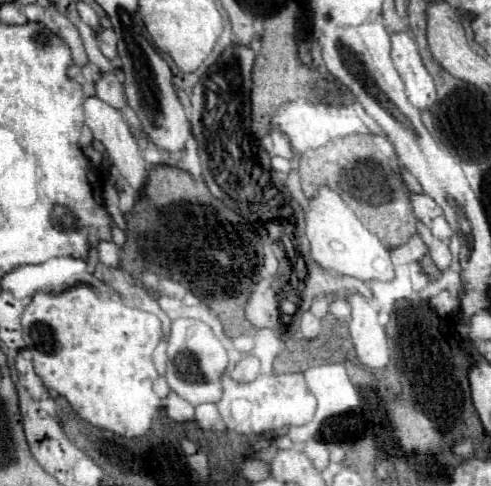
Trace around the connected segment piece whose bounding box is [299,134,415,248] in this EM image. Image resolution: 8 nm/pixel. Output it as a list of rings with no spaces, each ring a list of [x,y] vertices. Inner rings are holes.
[[[355,134],[323,146],[323,152],[323,162],[303,160],[299,164],[303,192],[307,194],[307,198],[315,194],[315,188],[319,184],[331,186],[333,190],[341,192],[341,196],[351,204],[359,218],[371,222],[371,230],[379,234],[387,246],[397,248],[405,244],[409,236],[415,232],[415,216],[407,198],[407,186],[399,176],[397,154],[393,150],[393,144],[385,136]],[[367,200],[377,200],[381,204],[373,206],[367,204]]]

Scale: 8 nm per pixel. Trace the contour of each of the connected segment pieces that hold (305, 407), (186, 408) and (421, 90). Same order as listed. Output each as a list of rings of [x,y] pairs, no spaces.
[[[225,374],[221,384],[225,384],[225,392],[217,402],[217,410],[227,428],[239,434],[265,434],[283,426],[301,426],[307,424],[315,414],[317,400],[307,390],[303,374],[273,374],[249,384],[239,384]]]
[[[171,392],[167,398],[163,398],[163,408],[165,408],[167,416],[175,422],[193,420],[193,406],[189,402],[181,400],[175,392]]]
[[[409,32],[393,34],[391,36],[391,58],[393,64],[405,84],[409,102],[421,110],[427,112],[437,100],[437,90],[431,74],[427,72],[425,64],[421,62],[417,44]]]

